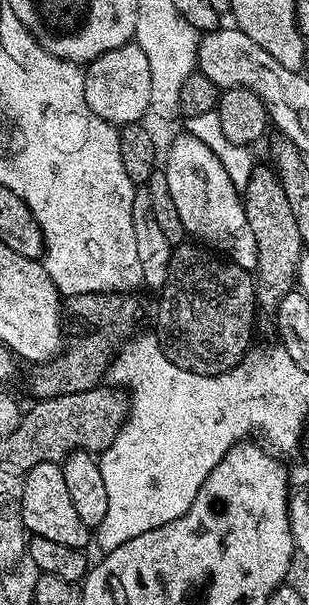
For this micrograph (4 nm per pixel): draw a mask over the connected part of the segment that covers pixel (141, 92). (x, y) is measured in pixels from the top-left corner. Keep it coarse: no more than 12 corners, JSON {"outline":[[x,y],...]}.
{"outline":[[136,43],[85,66],[82,98],[110,125],[150,113],[152,75]]}

